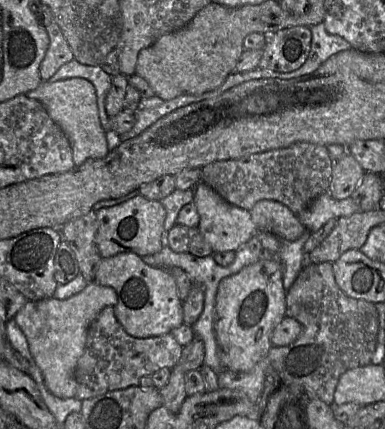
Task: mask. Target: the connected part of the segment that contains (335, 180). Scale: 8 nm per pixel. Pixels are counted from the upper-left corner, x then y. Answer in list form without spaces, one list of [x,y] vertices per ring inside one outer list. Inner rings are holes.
[[[347,152],[333,163],[330,195],[337,200],[350,198],[365,173],[359,162]]]

